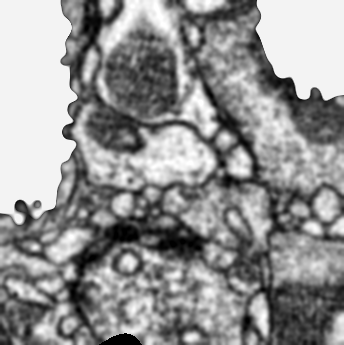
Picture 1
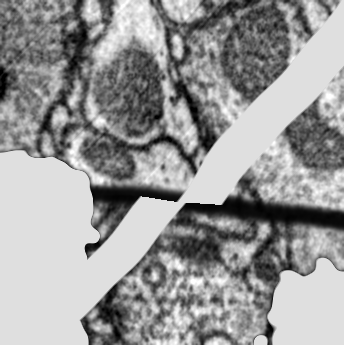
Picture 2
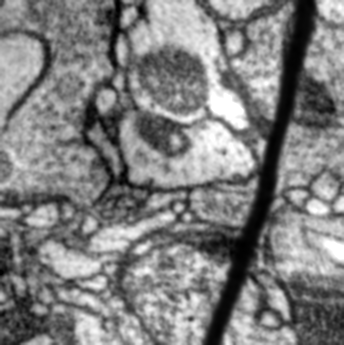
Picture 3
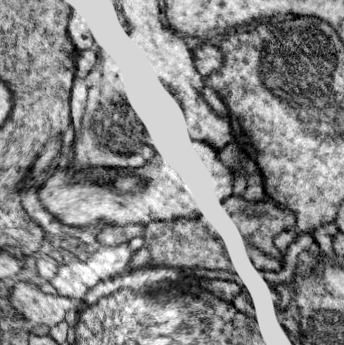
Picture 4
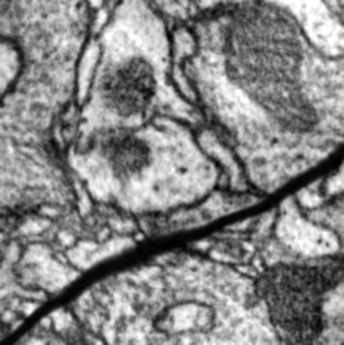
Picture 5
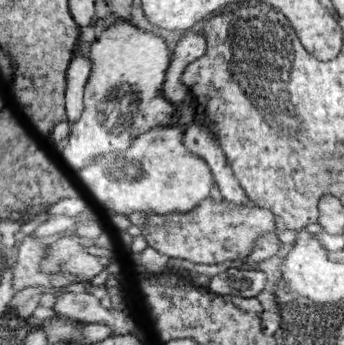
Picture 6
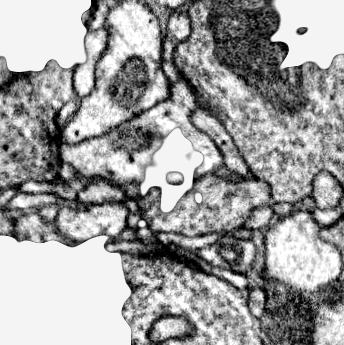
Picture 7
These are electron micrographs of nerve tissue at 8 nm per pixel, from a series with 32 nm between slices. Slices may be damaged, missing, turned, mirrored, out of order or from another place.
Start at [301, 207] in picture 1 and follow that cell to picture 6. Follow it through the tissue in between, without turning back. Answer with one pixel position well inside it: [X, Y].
[310, 272]

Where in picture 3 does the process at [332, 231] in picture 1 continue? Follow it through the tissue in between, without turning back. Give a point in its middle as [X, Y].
[343, 204]

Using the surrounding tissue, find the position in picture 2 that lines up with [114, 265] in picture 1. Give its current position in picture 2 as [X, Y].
[144, 276]

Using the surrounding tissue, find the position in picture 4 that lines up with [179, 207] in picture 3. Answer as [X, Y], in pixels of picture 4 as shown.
[137, 243]

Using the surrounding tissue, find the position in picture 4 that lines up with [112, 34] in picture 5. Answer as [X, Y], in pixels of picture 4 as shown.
[100, 74]

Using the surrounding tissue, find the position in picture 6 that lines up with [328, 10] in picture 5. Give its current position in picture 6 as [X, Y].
[321, 9]

